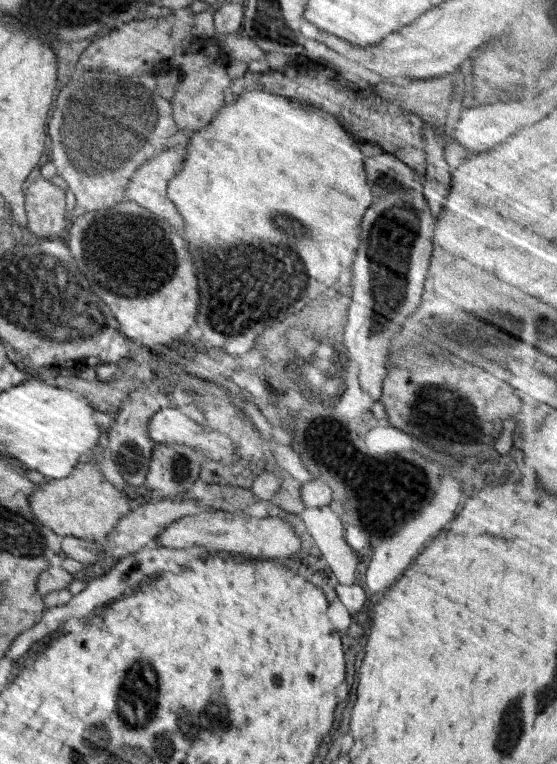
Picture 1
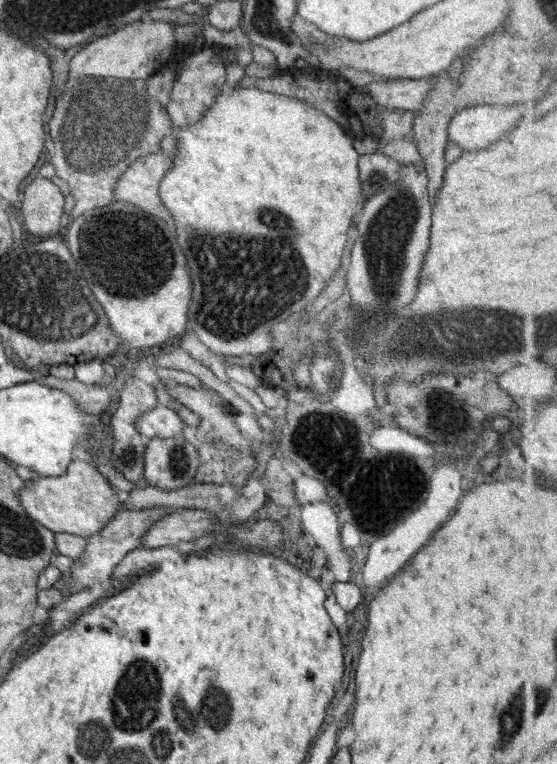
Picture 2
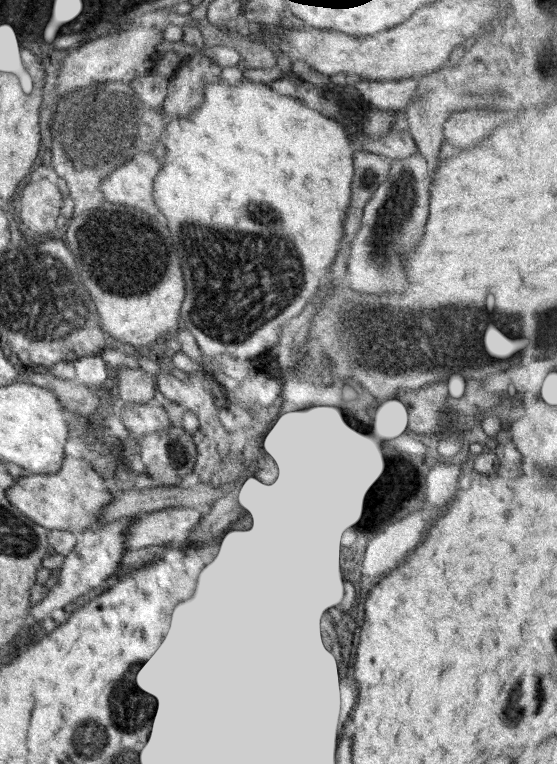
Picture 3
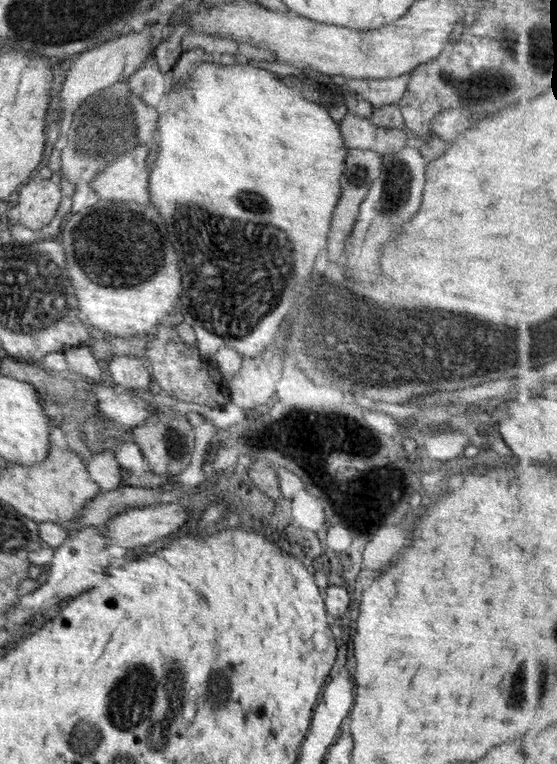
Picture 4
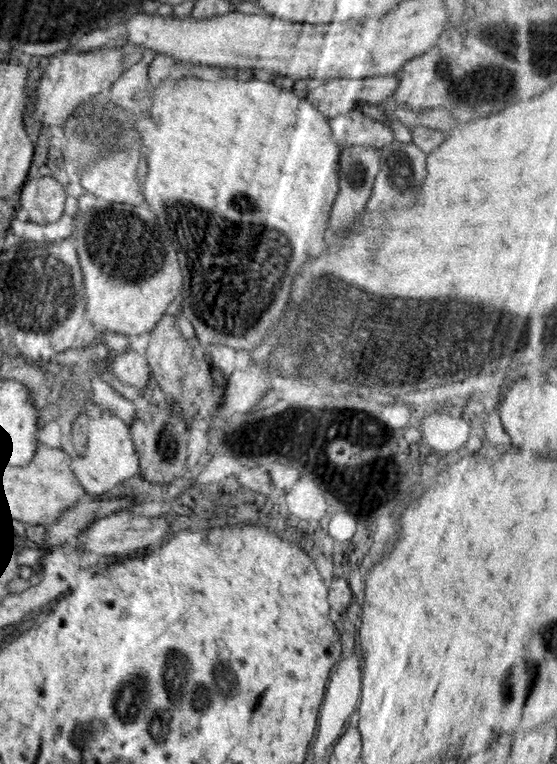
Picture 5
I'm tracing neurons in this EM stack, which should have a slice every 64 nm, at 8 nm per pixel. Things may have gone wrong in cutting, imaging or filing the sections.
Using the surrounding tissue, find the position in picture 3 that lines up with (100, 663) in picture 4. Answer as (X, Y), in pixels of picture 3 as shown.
(101, 664)

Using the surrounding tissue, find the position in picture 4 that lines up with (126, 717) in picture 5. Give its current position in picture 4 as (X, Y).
(123, 719)

